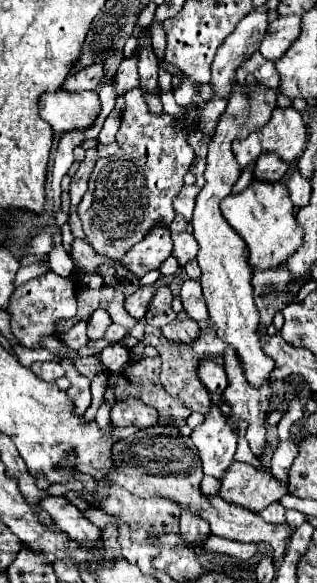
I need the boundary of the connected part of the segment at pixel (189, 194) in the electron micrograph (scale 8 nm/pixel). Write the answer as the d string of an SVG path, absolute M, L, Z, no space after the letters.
M190 185L190 187L184 187L180 191L180 195L174 199L174 211L176 211L176 215L182 215L188 223L190 223L192 211L194 211L194 201L196 201L198 191L200 189L196 185Z

